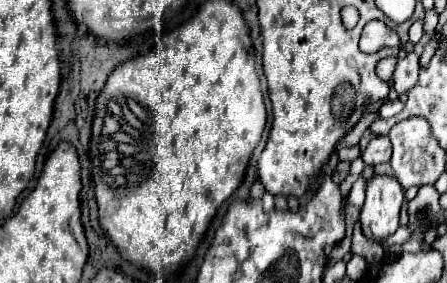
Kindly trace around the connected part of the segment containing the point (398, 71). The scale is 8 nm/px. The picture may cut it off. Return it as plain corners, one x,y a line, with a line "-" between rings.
409,52
395,66
395,72
393,72
393,88
399,94
405,94
411,86
415,86
417,76
419,76
419,56
415,52

